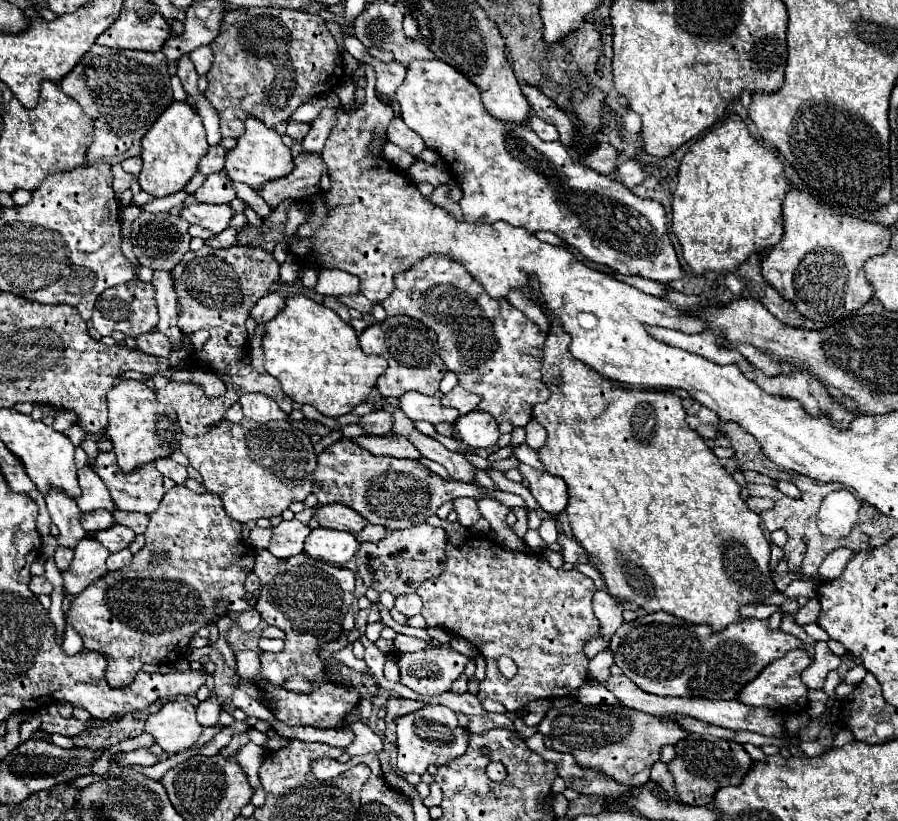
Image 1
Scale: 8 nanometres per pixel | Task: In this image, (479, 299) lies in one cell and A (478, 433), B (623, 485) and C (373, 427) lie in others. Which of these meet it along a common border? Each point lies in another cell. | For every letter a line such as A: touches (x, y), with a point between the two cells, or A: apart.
A: touches (489, 414)
B: touches (542, 379)
C: apart

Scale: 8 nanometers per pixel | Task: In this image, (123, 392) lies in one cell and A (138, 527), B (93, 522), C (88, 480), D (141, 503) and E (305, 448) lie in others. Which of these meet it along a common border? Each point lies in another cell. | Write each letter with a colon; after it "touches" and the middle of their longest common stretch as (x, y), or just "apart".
A: apart
B: apart
C: apart
D: touches (123, 470)
E: touches (179, 441)

